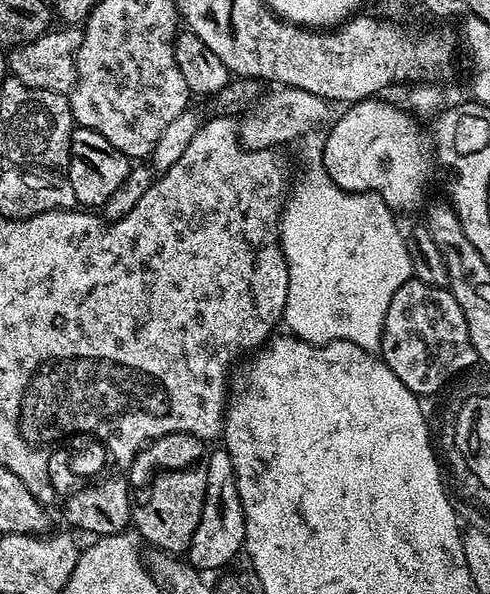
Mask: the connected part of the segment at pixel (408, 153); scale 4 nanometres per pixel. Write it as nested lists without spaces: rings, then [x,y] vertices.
[[[384,98],[359,100],[341,111],[344,113],[322,140],[322,163],[328,176],[342,190],[377,192],[397,213],[412,212],[420,203],[425,203],[428,144],[417,117],[403,107],[395,108],[380,99]]]

